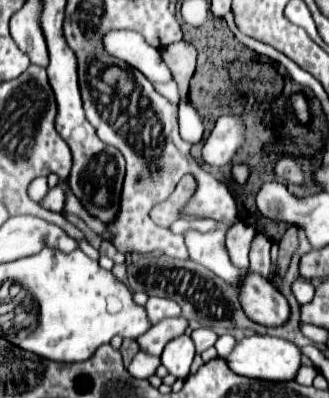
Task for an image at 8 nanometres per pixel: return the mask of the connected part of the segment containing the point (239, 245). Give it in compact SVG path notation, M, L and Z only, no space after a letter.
M237 222L227 234L227 248L229 248L231 260L235 260L239 268L249 266L249 248L253 238L255 238L255 230L251 226L245 226L243 222Z

